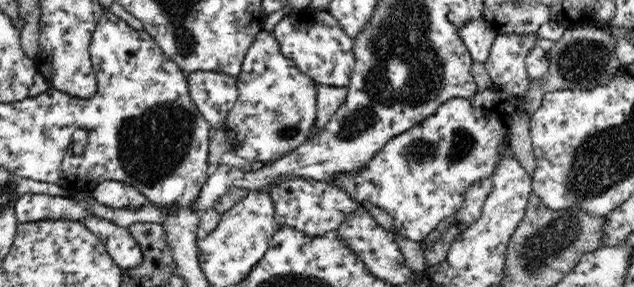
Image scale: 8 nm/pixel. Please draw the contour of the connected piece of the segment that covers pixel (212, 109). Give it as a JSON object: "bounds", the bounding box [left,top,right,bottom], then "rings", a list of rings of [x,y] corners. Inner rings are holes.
{"bounds":[186,71,237,131],"rings":[[[194,71],[186,74],[190,98],[213,131],[223,127],[228,111],[237,101],[236,78],[216,71]]]}

